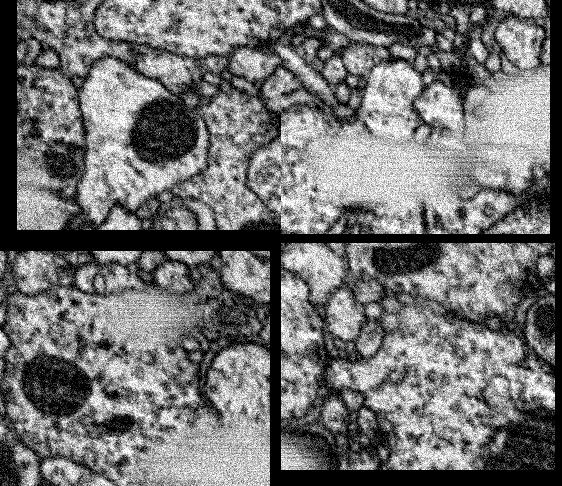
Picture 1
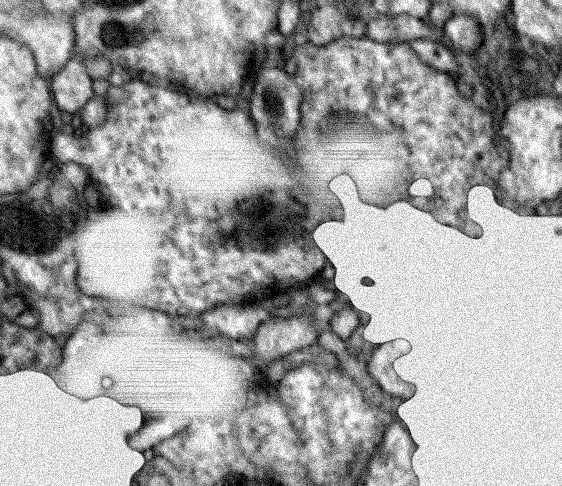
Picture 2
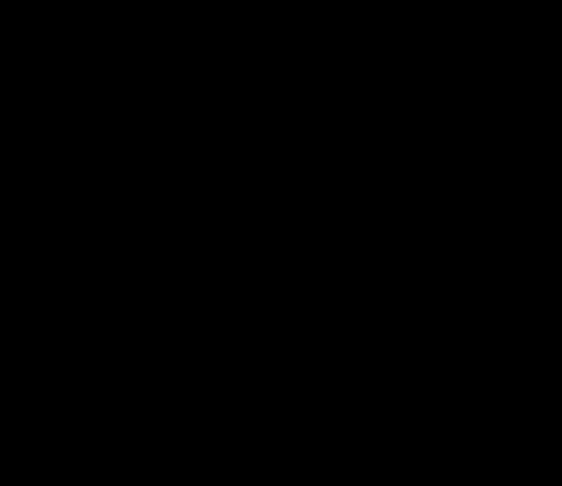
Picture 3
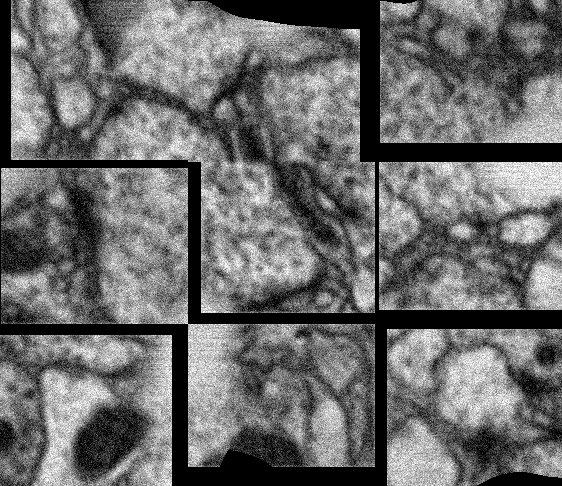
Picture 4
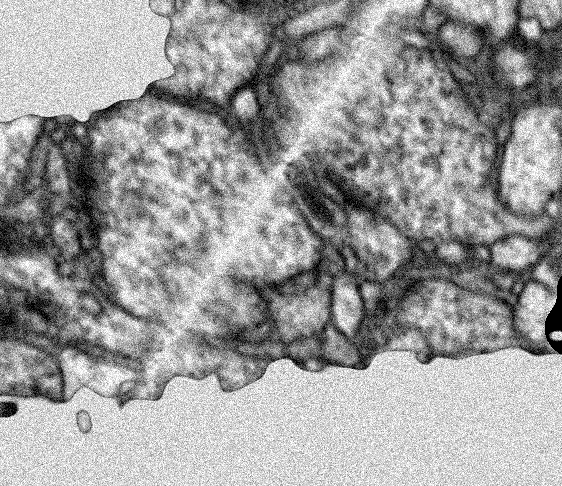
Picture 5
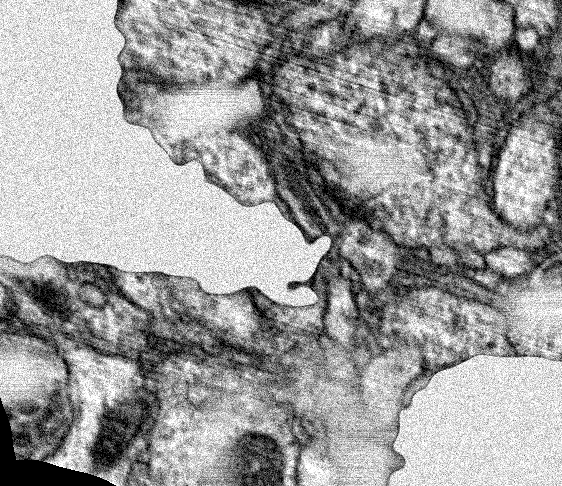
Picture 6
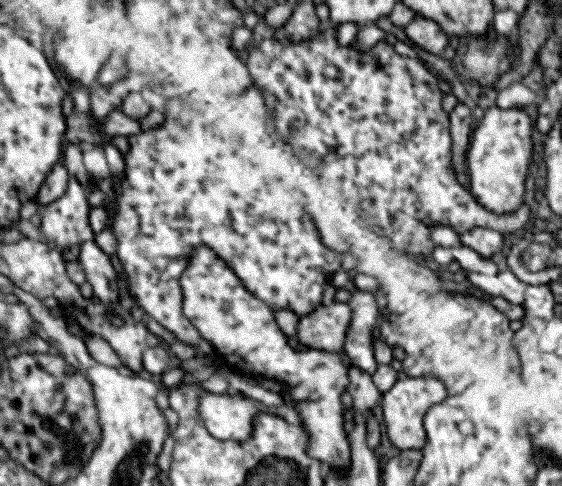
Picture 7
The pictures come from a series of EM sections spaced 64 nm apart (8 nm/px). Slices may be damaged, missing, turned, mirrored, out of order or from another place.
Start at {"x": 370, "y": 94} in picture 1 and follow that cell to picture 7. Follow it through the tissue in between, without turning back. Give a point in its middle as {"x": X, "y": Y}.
{"x": 404, "y": 406}

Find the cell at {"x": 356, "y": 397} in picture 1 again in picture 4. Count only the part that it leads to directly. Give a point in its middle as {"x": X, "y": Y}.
{"x": 59, "y": 200}

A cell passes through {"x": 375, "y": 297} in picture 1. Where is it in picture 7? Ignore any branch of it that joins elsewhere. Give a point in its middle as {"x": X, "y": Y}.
{"x": 134, "y": 107}

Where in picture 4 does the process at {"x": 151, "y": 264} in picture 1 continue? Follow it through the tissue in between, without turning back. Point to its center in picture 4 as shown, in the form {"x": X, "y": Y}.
{"x": 429, "y": 19}

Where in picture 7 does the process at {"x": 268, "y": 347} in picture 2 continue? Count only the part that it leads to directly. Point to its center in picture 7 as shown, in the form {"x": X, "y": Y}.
{"x": 324, "y": 330}

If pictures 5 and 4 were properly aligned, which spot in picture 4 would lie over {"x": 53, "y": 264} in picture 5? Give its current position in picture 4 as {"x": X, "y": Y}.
{"x": 49, "y": 278}

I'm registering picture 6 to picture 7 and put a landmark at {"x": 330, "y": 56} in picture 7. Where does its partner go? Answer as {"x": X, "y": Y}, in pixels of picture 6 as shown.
{"x": 353, "y": 76}

